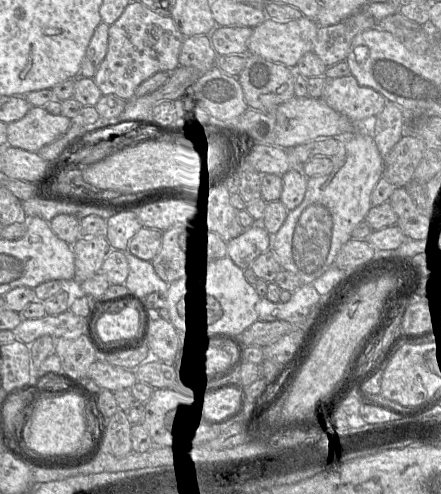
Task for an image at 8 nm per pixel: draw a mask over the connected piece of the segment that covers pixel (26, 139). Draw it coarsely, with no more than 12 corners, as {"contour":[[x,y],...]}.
{"contour":[[31,107],[7,124],[7,144],[38,152],[71,120]]}

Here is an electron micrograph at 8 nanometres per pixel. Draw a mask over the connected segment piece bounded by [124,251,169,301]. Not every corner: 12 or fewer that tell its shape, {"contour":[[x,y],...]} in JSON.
{"contour":[[125,253],[129,296],[145,301],[152,292],[166,294],[169,283],[152,262]]}

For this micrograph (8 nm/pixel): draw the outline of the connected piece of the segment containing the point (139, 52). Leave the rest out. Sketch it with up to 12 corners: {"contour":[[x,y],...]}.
{"contour":[[129,3],[109,26],[92,78],[132,100],[179,65],[185,37],[171,16]]}

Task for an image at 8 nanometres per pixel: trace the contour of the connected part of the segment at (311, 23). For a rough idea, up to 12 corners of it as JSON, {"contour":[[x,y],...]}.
{"contour":[[268,18],[248,54],[294,69],[313,51],[315,19]]}

